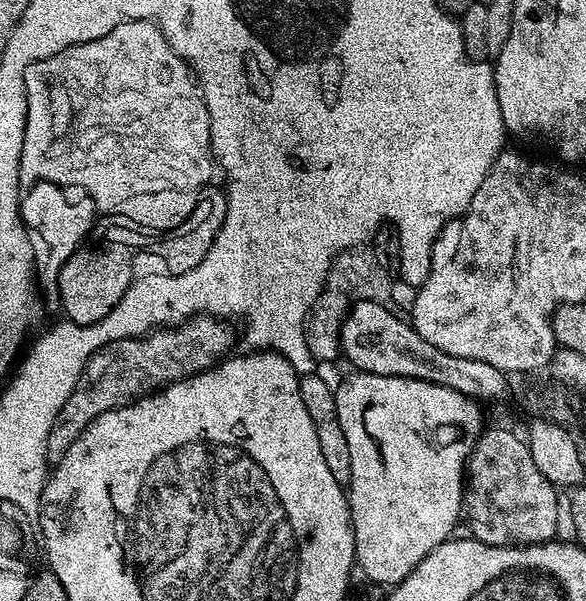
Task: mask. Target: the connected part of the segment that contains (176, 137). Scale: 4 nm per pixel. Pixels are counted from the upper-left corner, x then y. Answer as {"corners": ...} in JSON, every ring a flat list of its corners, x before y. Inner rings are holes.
{"corners":[[122,21,116,25,111,32,103,35,94,41,88,41,82,45,70,45,62,53,56,53,53,57,48,57,45,61,36,61,27,67,25,72,25,91,27,93,27,123,25,124,25,134,23,135,23,155,20,159,19,171,26,182,31,178,53,178,53,181,77,182,89,189,96,206,114,206,120,198,129,197,130,194,144,192,145,190,145,169,151,163,151,149,153,151,169,151,169,147,179,147,183,137,189,133,189,141,185,151,179,155,183,163,188,163,190,168,195,169,202,163,212,164,214,162,213,149,210,147,211,131,209,130,209,116,205,101,201,97,201,90,197,88,197,82,189,64,167,43,167,39,162,35,160,29,152,21]]}

